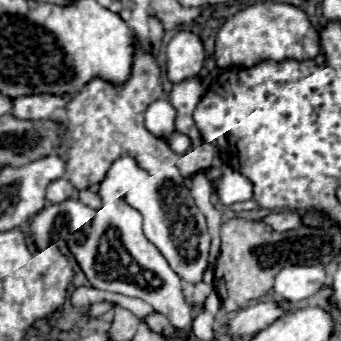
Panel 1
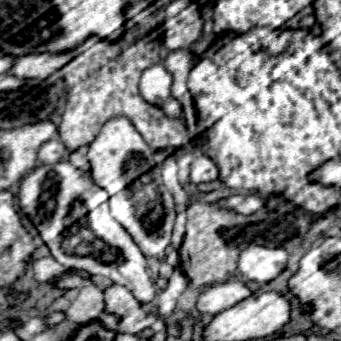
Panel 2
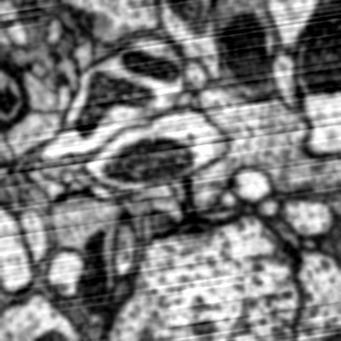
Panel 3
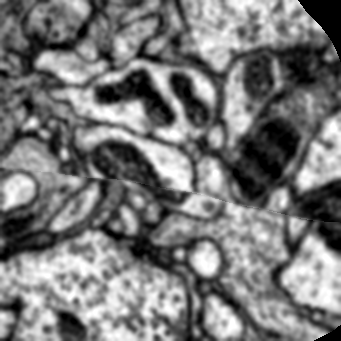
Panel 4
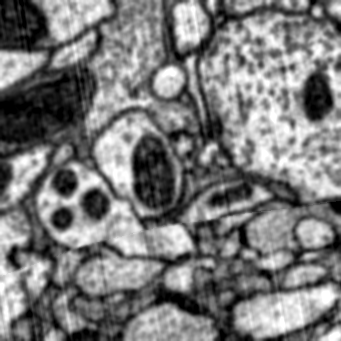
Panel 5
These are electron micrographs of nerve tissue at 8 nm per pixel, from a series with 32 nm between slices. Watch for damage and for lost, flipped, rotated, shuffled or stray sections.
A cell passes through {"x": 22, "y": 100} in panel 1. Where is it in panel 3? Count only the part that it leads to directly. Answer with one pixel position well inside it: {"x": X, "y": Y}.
{"x": 283, "y": 75}

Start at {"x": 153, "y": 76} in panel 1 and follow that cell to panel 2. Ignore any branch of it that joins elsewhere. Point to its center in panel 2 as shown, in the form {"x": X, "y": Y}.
{"x": 103, "y": 79}

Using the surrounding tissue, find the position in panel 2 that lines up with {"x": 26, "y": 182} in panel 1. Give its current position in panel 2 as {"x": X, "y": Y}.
{"x": 18, "y": 143}

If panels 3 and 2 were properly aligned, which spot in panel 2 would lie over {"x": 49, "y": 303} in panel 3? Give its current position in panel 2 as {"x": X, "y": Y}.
{"x": 293, "y": 274}

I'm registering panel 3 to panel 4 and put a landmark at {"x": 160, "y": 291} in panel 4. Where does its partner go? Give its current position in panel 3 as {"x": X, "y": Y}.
{"x": 242, "y": 240}

